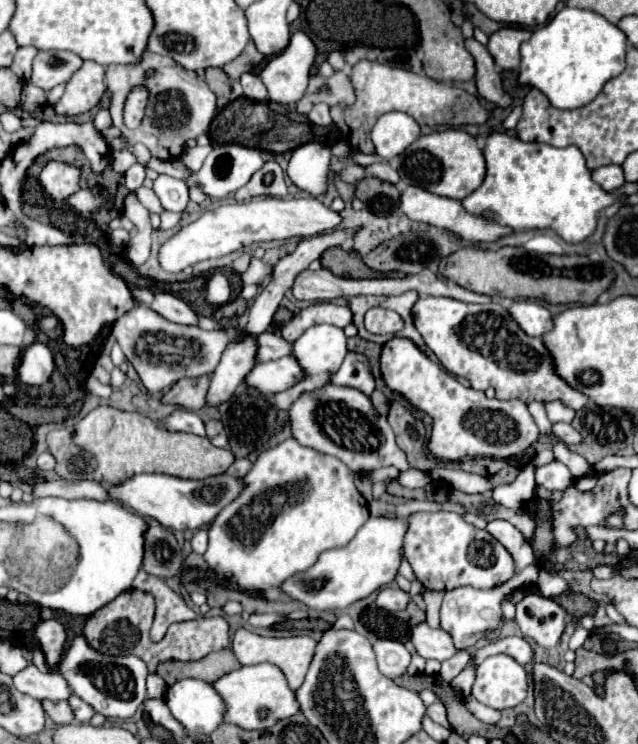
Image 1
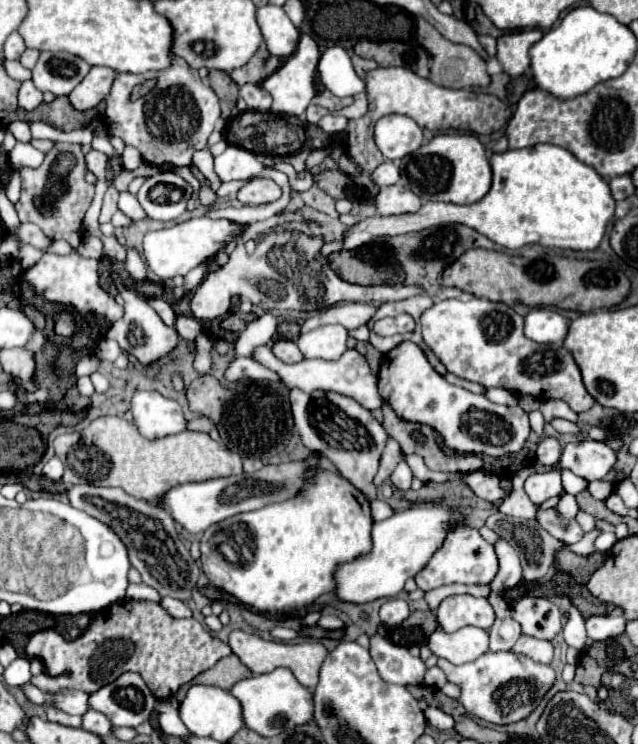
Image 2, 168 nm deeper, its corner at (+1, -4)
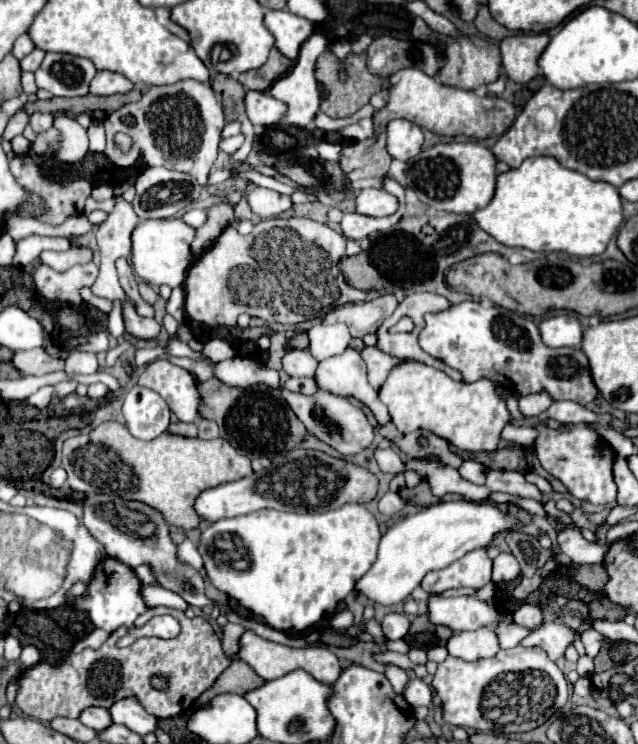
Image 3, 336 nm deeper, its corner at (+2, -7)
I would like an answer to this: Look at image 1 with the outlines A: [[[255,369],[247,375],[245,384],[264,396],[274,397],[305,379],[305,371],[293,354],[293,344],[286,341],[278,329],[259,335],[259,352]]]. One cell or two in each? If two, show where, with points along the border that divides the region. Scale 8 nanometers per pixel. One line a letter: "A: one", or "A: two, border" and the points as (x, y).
A: two, border (292, 354), (274, 358), (257, 362)

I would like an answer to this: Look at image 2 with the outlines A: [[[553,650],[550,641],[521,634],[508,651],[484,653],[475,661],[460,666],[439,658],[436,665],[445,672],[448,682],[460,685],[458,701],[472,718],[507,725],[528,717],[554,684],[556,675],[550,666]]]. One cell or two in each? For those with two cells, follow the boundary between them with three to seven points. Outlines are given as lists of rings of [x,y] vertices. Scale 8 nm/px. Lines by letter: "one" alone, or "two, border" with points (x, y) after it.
A: two, border (509, 651), (524, 654), (536, 661), (549, 664)

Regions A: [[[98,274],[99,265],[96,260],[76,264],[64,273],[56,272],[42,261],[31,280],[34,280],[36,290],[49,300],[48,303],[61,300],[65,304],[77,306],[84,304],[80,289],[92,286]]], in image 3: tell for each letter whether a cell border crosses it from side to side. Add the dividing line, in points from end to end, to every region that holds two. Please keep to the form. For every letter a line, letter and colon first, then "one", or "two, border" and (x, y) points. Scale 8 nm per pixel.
A: one

